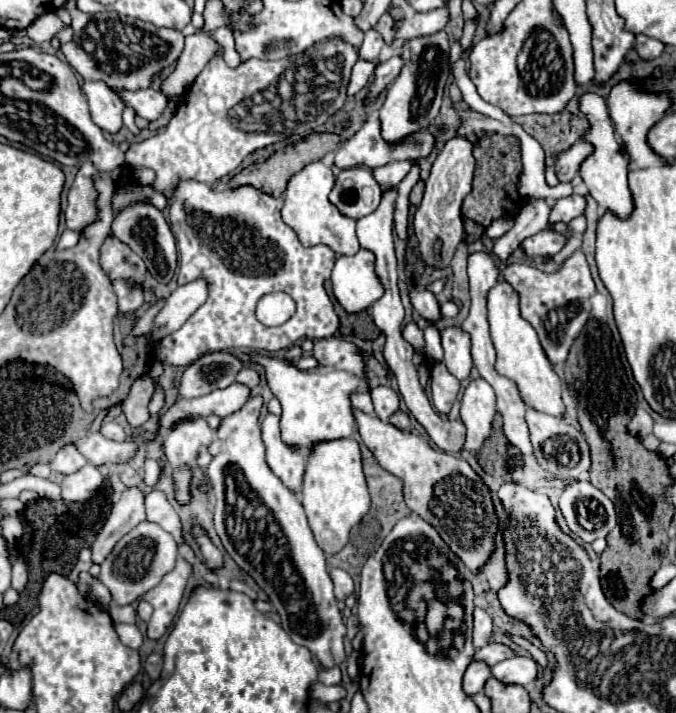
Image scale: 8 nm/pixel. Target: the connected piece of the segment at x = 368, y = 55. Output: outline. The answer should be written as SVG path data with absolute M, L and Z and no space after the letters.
M369 29L369 31L365 33L365 37L363 37L361 47L359 47L359 57L365 59L365 61L375 63L383 45L385 45L385 43L383 43L383 37L381 37L375 29Z

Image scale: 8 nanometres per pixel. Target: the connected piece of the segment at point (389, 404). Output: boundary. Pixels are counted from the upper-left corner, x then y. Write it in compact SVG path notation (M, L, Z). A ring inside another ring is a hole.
M379 385L375 389L371 389L371 397L373 397L373 405L375 405L375 413L381 421L389 421L389 417L399 409L399 393L393 391L391 385Z

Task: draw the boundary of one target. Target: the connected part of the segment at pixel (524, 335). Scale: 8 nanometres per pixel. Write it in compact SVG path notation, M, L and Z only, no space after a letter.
M499 281L489 289L489 293L487 293L487 321L489 321L489 329L491 329L491 341L497 351L495 371L517 383L517 387L529 407L533 407L537 411L545 411L549 415L563 417L563 413L565 413L565 403L561 399L563 383L555 375L549 359L545 359L545 353L541 351L541 343L539 343L535 329L531 327L529 321L525 321L521 317L519 293L507 281Z

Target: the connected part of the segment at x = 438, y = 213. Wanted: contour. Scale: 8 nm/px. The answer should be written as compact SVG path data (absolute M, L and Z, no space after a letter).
M455 137L445 143L443 151L437 155L437 161L433 163L431 175L425 183L425 195L421 205L415 211L413 219L413 231L419 241L419 251L423 261L433 269L445 269L455 249L459 247L463 239L463 215L461 215L461 203L471 191L471 179L473 179L475 159L471 143L465 137Z

